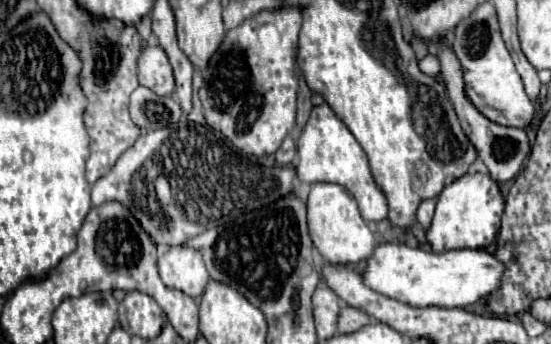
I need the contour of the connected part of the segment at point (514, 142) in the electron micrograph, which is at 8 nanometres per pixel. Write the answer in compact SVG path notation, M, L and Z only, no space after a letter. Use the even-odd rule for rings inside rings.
M442 49L438 53L440 65L442 65L442 75L446 81L446 89L448 89L448 97L456 109L456 115L460 119L460 125L464 129L464 133L468 135L470 143L476 147L478 157L482 159L482 163L488 167L488 173L492 179L496 179L498 183L504 181L512 181L524 165L524 159L530 155L530 141L524 129L516 129L516 127L502 127L498 123L488 121L482 113L476 111L476 107L468 101L468 97L464 95L464 79L462 79L462 71L460 71L460 63L454 55L452 49Z

